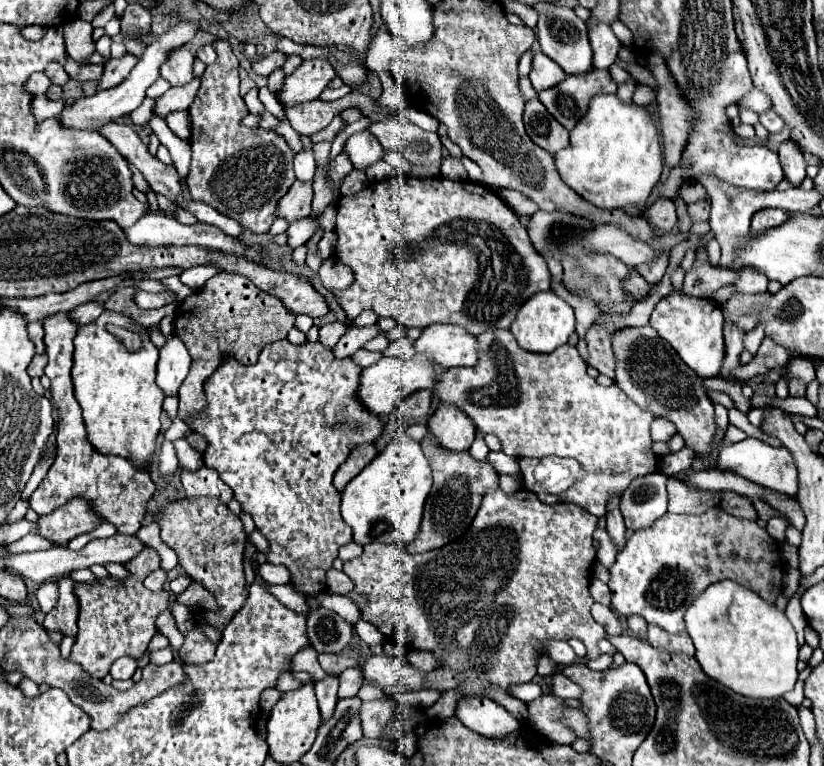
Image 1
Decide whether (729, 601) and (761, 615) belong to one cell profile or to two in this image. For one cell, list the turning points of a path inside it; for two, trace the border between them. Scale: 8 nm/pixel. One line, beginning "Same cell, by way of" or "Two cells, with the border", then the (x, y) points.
Same cell, by way of (732, 587)

